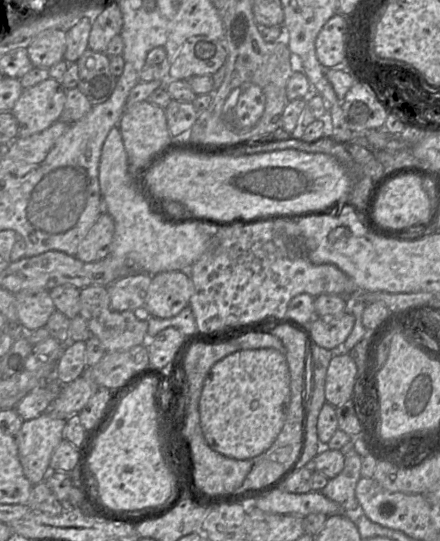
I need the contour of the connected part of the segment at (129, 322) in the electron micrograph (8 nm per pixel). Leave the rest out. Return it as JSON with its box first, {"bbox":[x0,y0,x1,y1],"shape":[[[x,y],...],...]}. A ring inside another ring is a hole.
{"bbox":[80,286,148,352],"shape":[[[89,286],[81,289],[80,315],[85,319],[91,336],[97,337],[107,352],[127,351],[148,341],[147,321],[139,320],[133,311],[117,312],[111,307],[108,287]]]}

